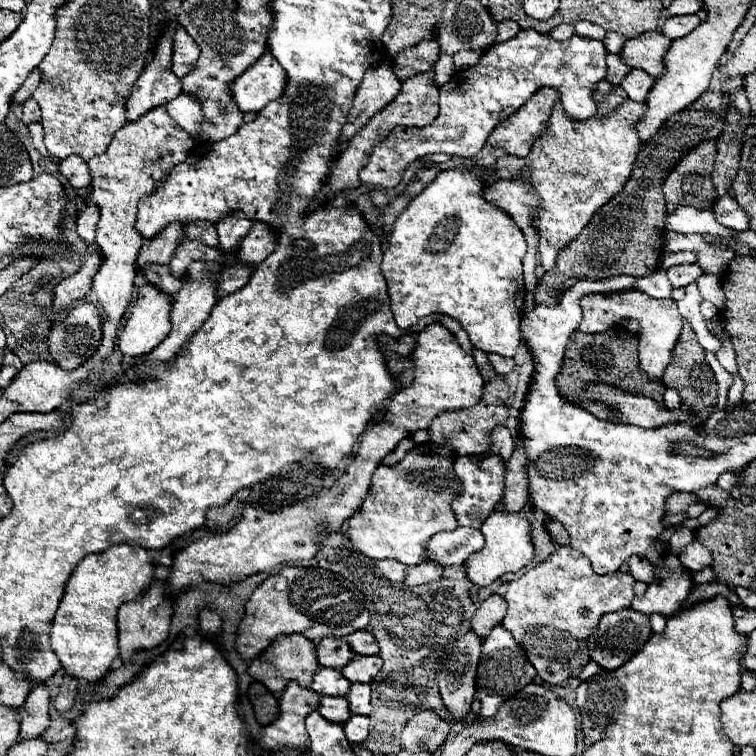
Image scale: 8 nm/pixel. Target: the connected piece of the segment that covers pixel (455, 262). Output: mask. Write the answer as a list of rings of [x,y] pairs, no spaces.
[[[477,166],[439,172],[437,178],[415,196],[395,220],[389,248],[383,254],[381,272],[387,280],[391,312],[399,328],[411,328],[427,314],[447,314],[463,326],[477,350],[515,356],[517,346],[521,344],[519,322],[525,306],[521,260],[527,252],[527,242],[517,224],[505,212],[483,202],[485,184],[485,176]]]

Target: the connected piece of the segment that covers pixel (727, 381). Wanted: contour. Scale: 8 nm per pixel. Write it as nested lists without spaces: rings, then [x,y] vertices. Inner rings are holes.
[[[705,352],[705,360],[709,362],[709,366],[713,368],[713,372],[715,372],[715,378],[717,378],[717,384],[719,384],[719,402],[717,402],[717,408],[719,410],[725,410],[727,406],[727,390],[729,390],[729,386],[731,386],[731,374],[717,362],[717,358],[715,358],[715,354],[711,354],[711,352]]]

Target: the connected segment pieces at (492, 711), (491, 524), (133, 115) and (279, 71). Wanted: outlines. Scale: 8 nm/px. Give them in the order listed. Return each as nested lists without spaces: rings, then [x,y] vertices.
[[[501,624],[495,626],[495,630],[491,630],[491,634],[481,644],[481,660],[477,666],[477,680],[475,680],[477,686],[475,700],[479,702],[477,718],[483,720],[495,718],[503,700],[511,698],[511,694],[517,694],[521,688],[533,682],[533,678],[535,678],[535,668],[531,666],[531,662],[527,662],[527,656],[523,654],[519,644],[511,638],[511,634],[507,634],[507,630],[503,630]]]
[[[495,510],[481,526],[481,534],[485,536],[483,550],[471,554],[465,560],[465,574],[477,586],[489,586],[499,580],[507,572],[519,572],[533,560],[533,542],[531,542],[531,524],[519,512],[515,514],[501,514]]]
[[[167,30],[163,38],[159,38],[159,46],[155,46],[153,62],[143,70],[135,88],[127,96],[125,116],[127,122],[139,120],[145,112],[155,106],[167,104],[171,98],[181,94],[181,80],[171,74],[171,54],[173,54],[173,32]]]
[[[265,52],[235,82],[231,82],[231,98],[241,112],[259,112],[285,90],[285,70]]]

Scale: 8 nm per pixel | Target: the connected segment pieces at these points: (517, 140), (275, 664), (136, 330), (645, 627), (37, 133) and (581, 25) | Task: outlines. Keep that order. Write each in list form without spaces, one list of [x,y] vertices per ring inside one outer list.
[[[537,90],[525,106],[521,106],[511,118],[501,122],[491,132],[487,144],[505,148],[509,154],[515,156],[525,156],[531,150],[535,138],[545,130],[555,100],[559,100],[559,94],[555,94],[555,90]]]
[[[291,634],[291,636],[277,636],[271,642],[271,646],[251,662],[247,672],[251,674],[253,680],[265,684],[265,688],[269,692],[281,694],[289,680],[297,680],[299,686],[309,688],[311,686],[311,678],[317,672],[317,668],[319,668],[319,664],[315,662],[315,644],[311,640],[307,640],[305,636]]]
[[[149,282],[149,284],[139,286],[137,300],[131,308],[131,316],[125,322],[125,326],[121,330],[121,336],[119,336],[119,350],[125,356],[145,356],[145,354],[149,354],[171,332],[171,320],[169,320],[171,306],[173,306],[173,296],[161,292],[161,288],[157,284]]]
[[[621,608],[617,612],[603,614],[597,630],[587,638],[589,658],[605,670],[615,670],[617,666],[623,666],[631,656],[635,656],[649,640],[649,636],[651,636],[649,618],[641,612],[633,612],[633,608]]]
[[[33,122],[33,124],[29,124],[29,132],[31,132],[31,138],[33,138],[35,148],[37,148],[43,156],[49,156],[47,150],[45,150],[45,146],[43,146],[43,128],[41,128],[41,122]]]
[[[577,22],[575,24],[575,30],[579,36],[587,36],[587,38],[597,38],[597,40],[603,40],[605,38],[605,30],[597,24],[591,24],[591,22]]]

